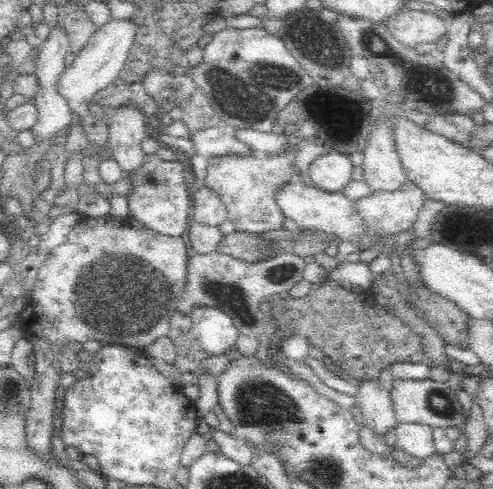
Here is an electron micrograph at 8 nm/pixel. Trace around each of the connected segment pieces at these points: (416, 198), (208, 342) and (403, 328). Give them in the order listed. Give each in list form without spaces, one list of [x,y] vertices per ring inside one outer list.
[[[408,182],[400,191],[381,192],[356,200],[356,209],[371,232],[390,237],[413,229],[413,225],[428,200],[418,186]]]
[[[196,306],[191,310],[191,320],[191,334],[208,357],[223,355],[238,339],[232,319],[217,308]]]
[[[326,278],[319,283],[311,283],[308,294],[303,298],[289,296],[287,299],[274,299],[272,308],[276,318],[281,322],[281,337],[306,337],[308,346],[318,348],[332,360],[334,366],[338,366],[342,372],[346,372],[359,382],[380,382],[380,374],[398,362],[416,364],[426,361],[422,350],[424,343],[420,336],[404,320],[380,306],[369,290],[360,293],[350,292],[335,280]]]

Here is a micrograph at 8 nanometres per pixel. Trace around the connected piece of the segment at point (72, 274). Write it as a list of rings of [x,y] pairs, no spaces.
[[[73,210],[79,216],[70,230],[65,244],[58,246],[40,266],[37,280],[29,292],[24,309],[18,312],[18,326],[23,337],[32,342],[34,355],[34,382],[30,388],[31,405],[24,419],[24,442],[36,458],[48,465],[52,459],[52,430],[56,392],[60,388],[62,362],[60,350],[73,342],[98,341],[101,344],[118,344],[143,351],[151,342],[170,331],[171,317],[177,312],[186,276],[188,276],[188,248],[181,237],[174,238],[156,233],[133,221],[107,215],[98,218],[86,216]]]

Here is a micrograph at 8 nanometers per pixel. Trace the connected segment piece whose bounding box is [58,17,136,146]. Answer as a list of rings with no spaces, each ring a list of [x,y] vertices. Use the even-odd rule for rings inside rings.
[[[134,17],[122,20],[111,19],[96,26],[90,42],[84,46],[80,54],[75,57],[72,64],[64,69],[58,78],[60,94],[68,101],[71,111],[80,116],[86,138],[90,144],[104,146],[109,140],[109,128],[104,126],[102,120],[98,120],[94,112],[91,112],[92,97],[103,88],[106,88],[121,71],[129,50],[132,48],[136,34],[136,21]]]

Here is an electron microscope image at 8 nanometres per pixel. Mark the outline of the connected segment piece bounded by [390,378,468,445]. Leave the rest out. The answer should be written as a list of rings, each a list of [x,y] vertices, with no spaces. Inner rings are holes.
[[[430,378],[424,380],[394,380],[390,391],[395,417],[400,423],[411,422],[423,424],[430,428],[451,428],[462,432],[460,445],[464,443],[464,430],[468,424],[468,416],[464,414],[458,392],[452,390],[447,382],[433,381]]]

